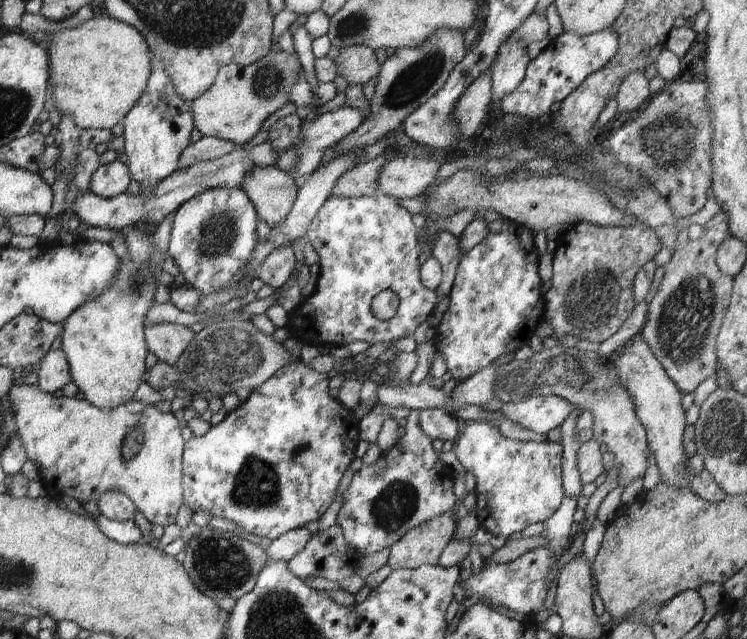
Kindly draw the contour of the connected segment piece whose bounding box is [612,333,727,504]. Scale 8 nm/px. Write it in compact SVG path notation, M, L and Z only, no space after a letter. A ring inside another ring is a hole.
M634 336L627 344L624 344L618 358L612 363L616 378L624 386L624 390L632 398L632 406L636 410L638 420L642 422L647 434L649 450L654 454L656 466L660 470L661 482L668 482L668 486L678 486L678 488L690 488L694 494L703 498L710 504L720 504L724 502L726 493L716 480L708 474L708 470L703 469L700 474L690 474L688 472L689 456L684 452L682 440L684 440L684 428L686 428L686 413L682 408L683 394L676 388L670 380L666 371L644 338Z

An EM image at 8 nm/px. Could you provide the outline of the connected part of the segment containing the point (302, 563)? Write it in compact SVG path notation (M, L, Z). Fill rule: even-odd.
M334 525L310 538L304 550L295 554L294 558L287 562L287 566L292 574L300 579L312 576L312 578L326 578L326 580L342 582L356 574L361 557L361 554L346 544L340 526Z

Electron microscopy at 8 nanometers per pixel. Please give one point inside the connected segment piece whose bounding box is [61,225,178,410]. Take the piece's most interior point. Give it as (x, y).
(104, 341)

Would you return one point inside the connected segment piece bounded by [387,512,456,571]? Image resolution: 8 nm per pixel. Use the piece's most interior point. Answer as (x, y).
(423, 545)

